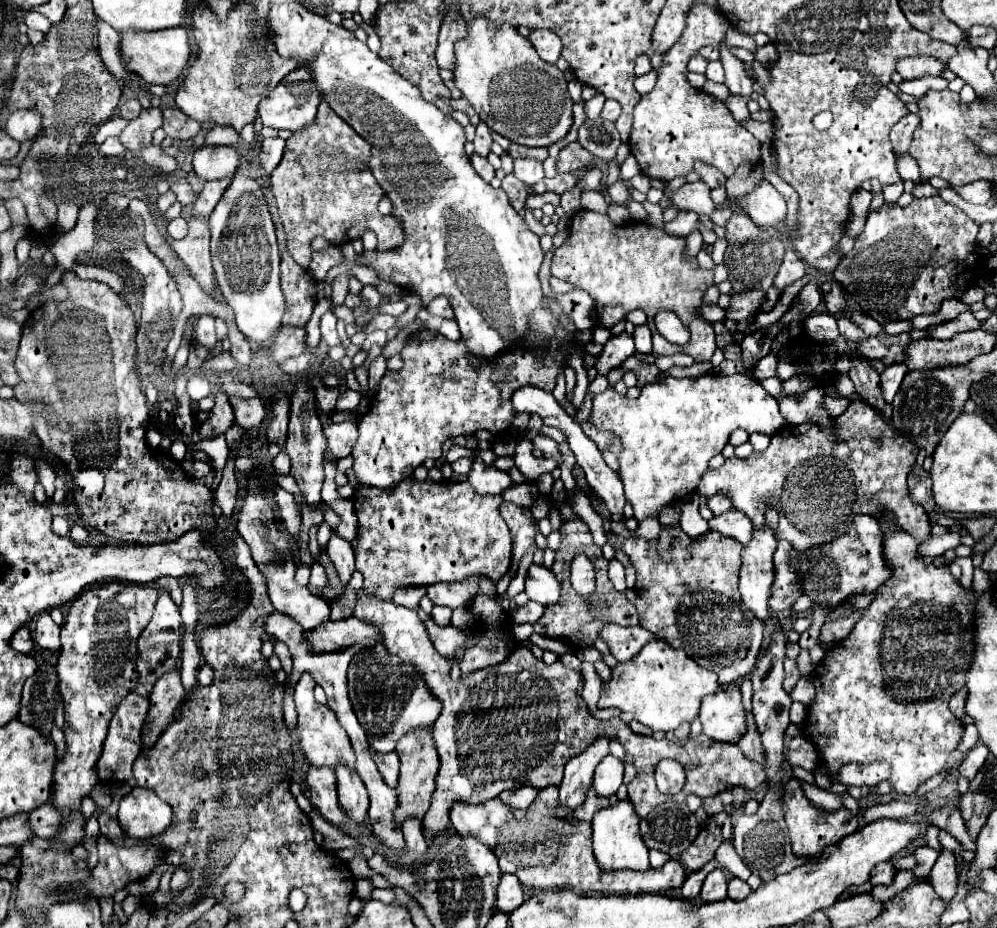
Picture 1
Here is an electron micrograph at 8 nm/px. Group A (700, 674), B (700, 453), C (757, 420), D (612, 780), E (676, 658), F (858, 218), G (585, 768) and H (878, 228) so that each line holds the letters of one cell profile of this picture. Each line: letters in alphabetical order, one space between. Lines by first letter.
A E
B C
D
F
G
H

